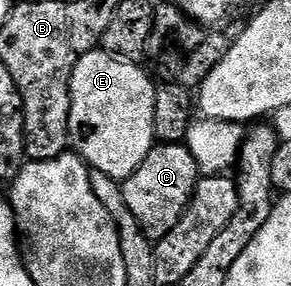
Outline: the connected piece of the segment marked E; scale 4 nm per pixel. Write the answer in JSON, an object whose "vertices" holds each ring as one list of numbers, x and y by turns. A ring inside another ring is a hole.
{"vertices":[[96,49,85,53,81,57,81,61,77,61,77,65,73,69,73,77,71,78,71,108,69,109,69,133,71,134,69,143,73,148,74,154,80,156,88,168,100,171,103,175,108,175,108,180,122,181,128,179,131,174,139,168,141,161,145,161,145,157,149,157,152,147,156,146,155,138,155,92,156,84,151,84,151,79,138,67,138,62,132,61,127,57,111,55,102,49]]}

